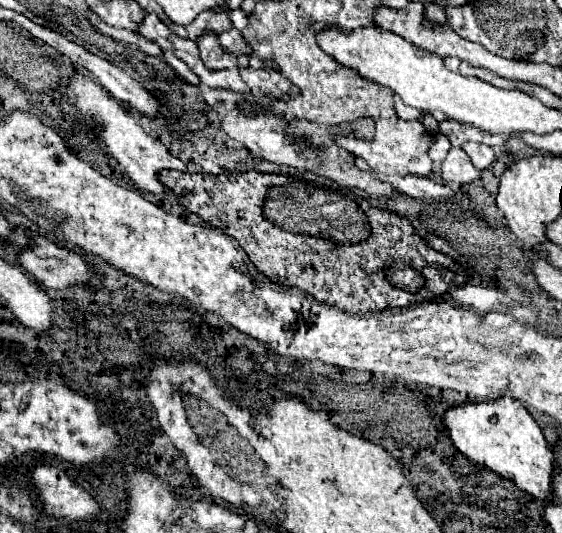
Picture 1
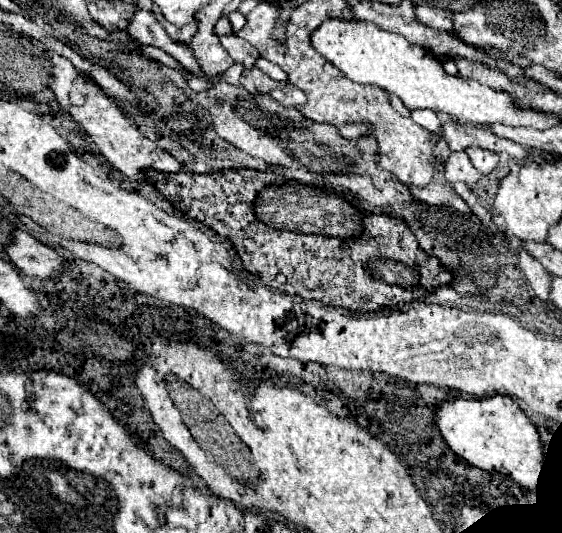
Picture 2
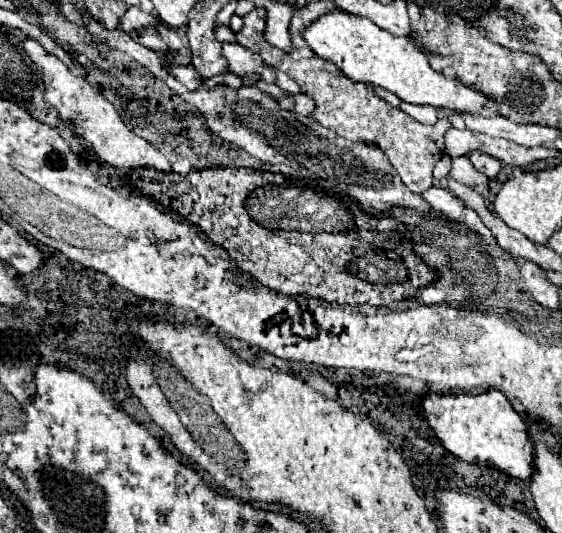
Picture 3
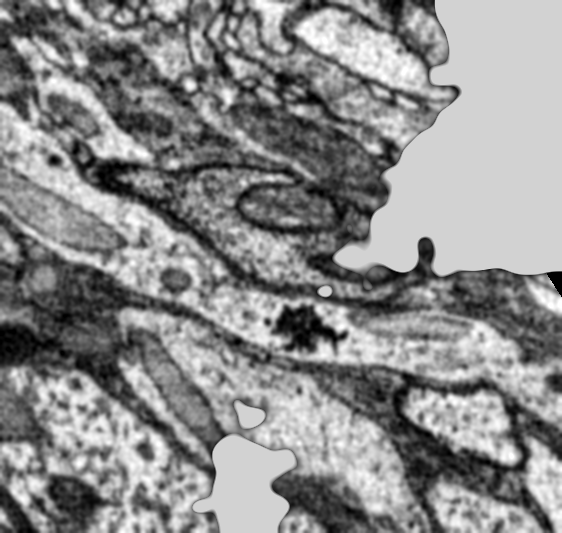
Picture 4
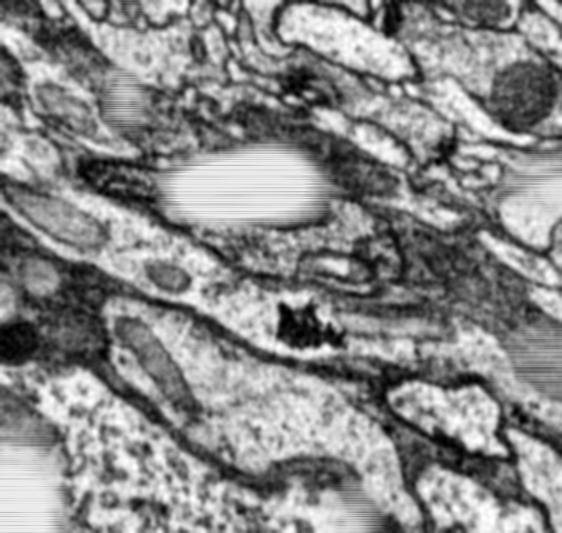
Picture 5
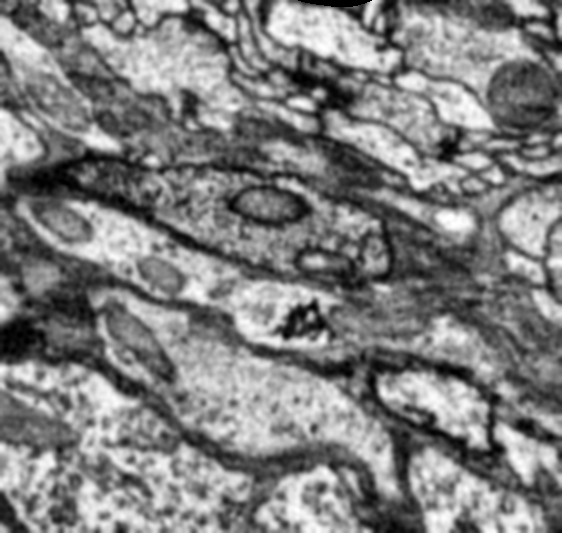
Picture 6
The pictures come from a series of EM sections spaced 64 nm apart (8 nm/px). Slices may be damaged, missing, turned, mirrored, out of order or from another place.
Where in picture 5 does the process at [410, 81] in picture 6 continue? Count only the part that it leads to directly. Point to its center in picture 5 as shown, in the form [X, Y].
[446, 95]

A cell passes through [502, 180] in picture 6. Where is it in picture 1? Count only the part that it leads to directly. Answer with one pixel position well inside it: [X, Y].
[483, 157]

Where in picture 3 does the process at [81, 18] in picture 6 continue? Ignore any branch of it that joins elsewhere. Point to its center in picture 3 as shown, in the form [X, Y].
[109, 12]

